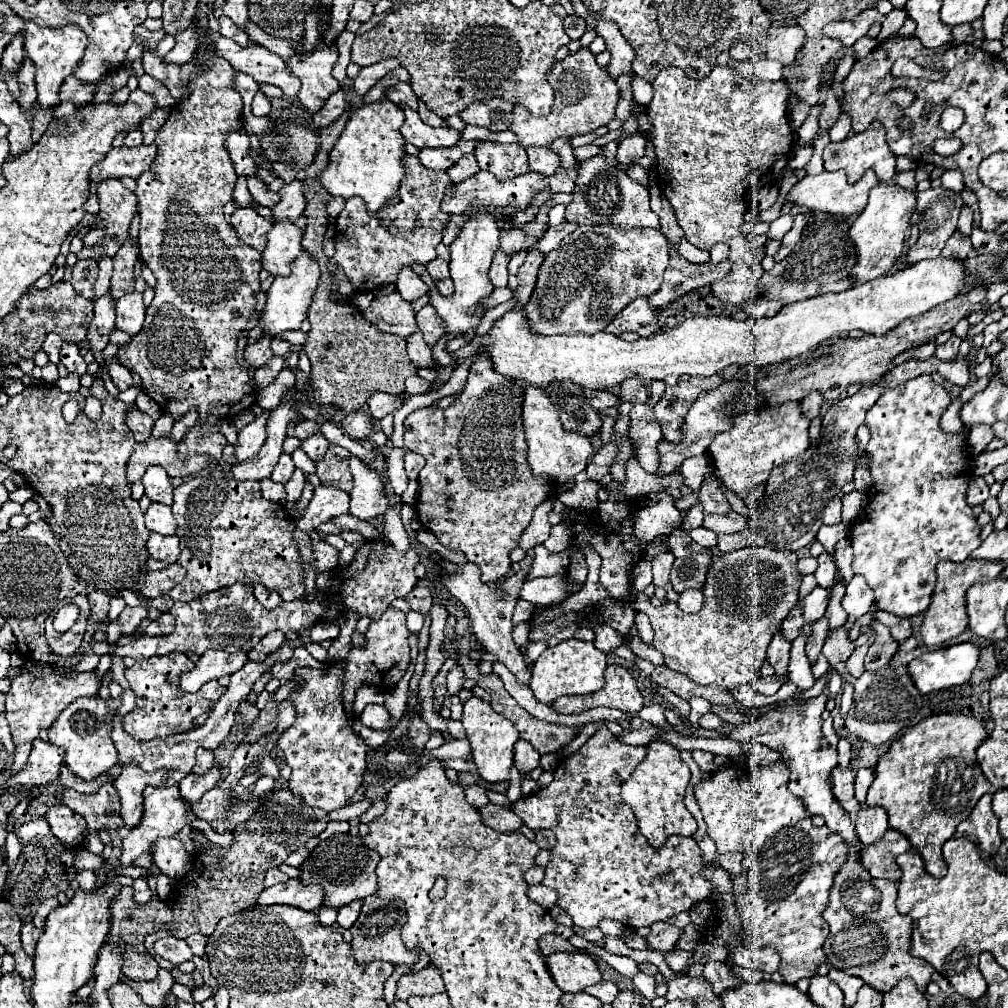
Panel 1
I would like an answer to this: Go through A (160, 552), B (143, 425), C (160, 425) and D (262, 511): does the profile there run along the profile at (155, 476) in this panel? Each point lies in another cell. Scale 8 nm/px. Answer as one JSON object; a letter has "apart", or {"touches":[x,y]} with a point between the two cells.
{"A":"apart","B":"apart","C":"apart","D":{"touches":[172,496]}}

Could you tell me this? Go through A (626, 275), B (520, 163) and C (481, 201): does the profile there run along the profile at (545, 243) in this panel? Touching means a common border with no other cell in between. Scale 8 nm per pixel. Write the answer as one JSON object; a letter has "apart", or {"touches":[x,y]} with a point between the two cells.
{"A":{"touches":[561,242]},"B":"apart","C":"apart"}

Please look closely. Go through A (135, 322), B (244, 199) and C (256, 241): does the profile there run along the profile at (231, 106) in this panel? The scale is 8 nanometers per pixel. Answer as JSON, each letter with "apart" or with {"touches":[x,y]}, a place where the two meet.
{"A":{"touches":[142,324]},"B":{"touches":[234,188]},"C":{"touches":[241,241]}}

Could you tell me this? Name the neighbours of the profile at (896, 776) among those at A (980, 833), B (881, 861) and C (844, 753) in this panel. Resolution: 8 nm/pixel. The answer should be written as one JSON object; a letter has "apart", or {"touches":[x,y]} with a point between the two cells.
{"A":{"touches":[970,811]},"B":{"touches":[901,833]},"C":"apart"}

